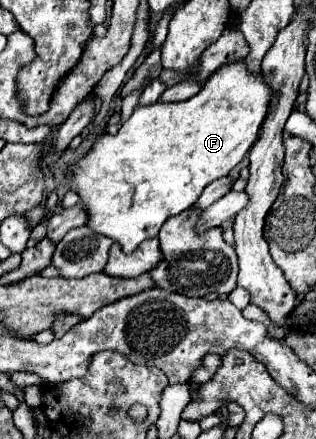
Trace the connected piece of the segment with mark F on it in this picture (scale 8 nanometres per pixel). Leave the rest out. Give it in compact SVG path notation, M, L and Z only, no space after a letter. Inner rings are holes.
M242 59L216 69L188 101L156 101L152 105L136 107L132 117L120 125L118 135L100 135L90 153L74 167L68 187L82 197L82 205L88 211L88 225L96 233L120 243L124 253L132 253L144 239L156 237L168 217L192 207L208 183L228 175L244 159L258 139L274 97L276 93L266 81L266 75L262 71L250 71Z

